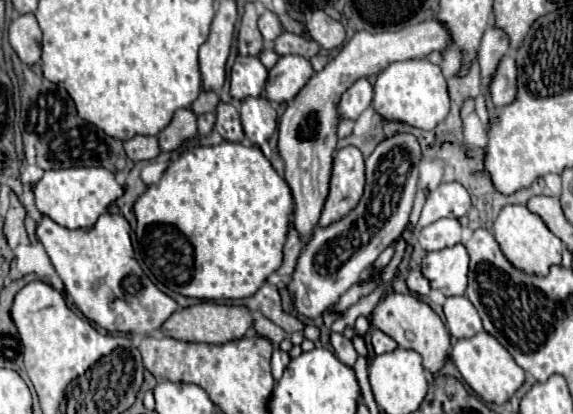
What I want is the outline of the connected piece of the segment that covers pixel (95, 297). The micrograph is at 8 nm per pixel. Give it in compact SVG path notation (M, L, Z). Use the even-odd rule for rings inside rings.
M104 213L90 229L66 229L44 215L36 227L36 237L60 275L66 295L98 327L110 333L150 333L178 311L178 303L146 279L138 265L124 215Z

